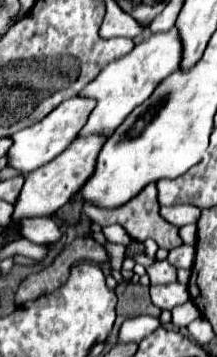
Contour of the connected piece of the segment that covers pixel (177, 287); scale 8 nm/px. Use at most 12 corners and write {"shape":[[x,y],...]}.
{"shape":[[151,285],[151,303],[173,309],[191,299],[187,285]]}

